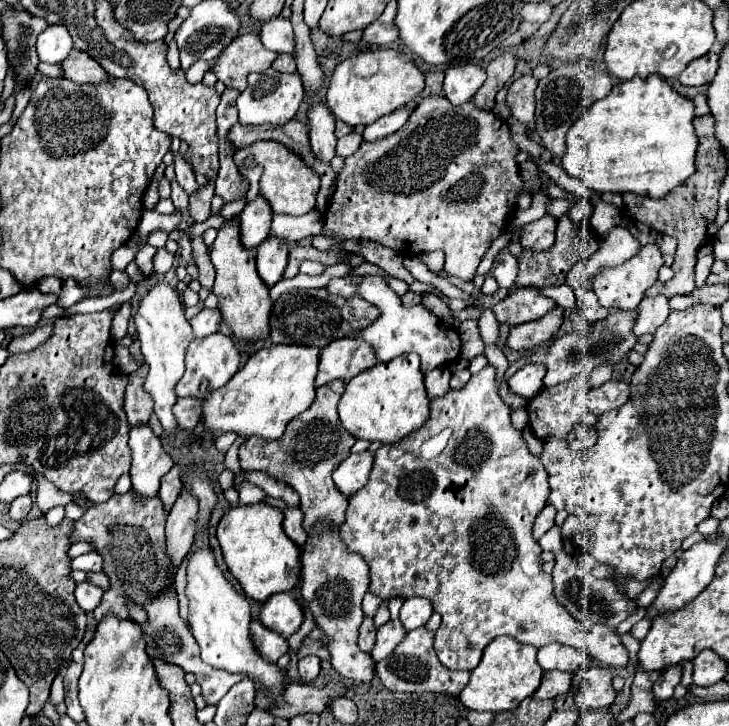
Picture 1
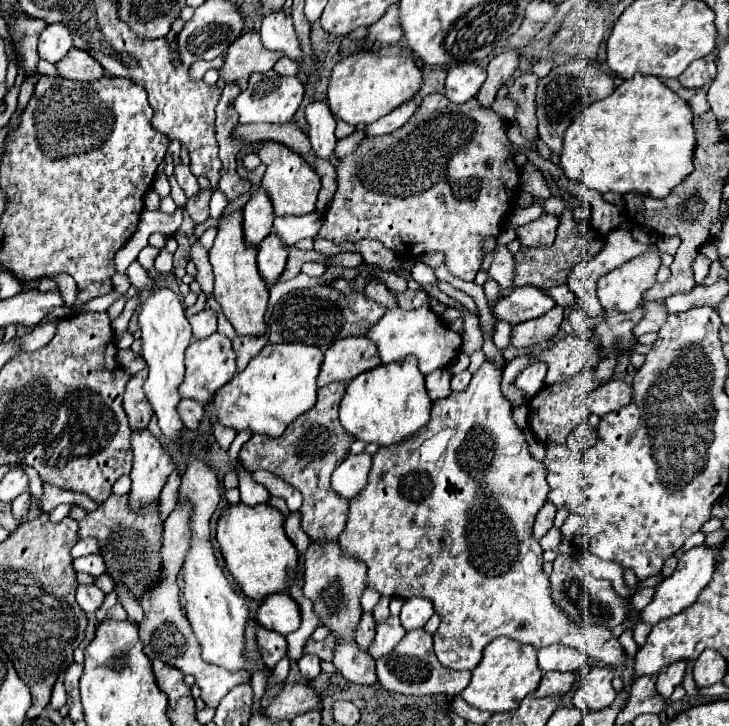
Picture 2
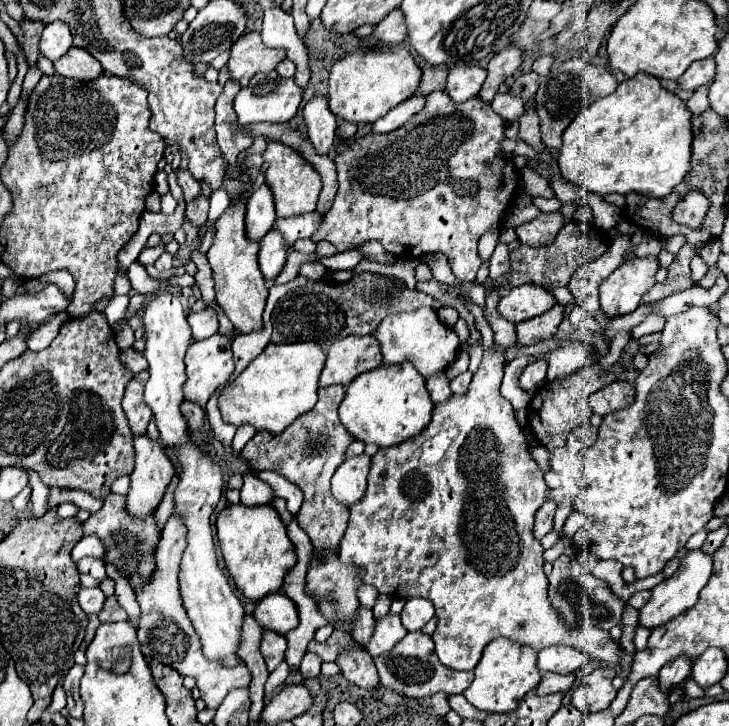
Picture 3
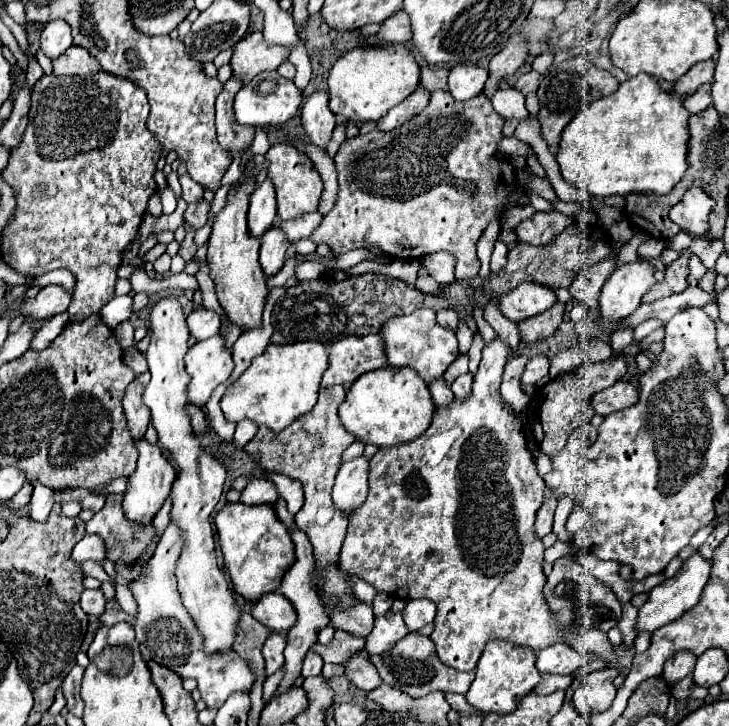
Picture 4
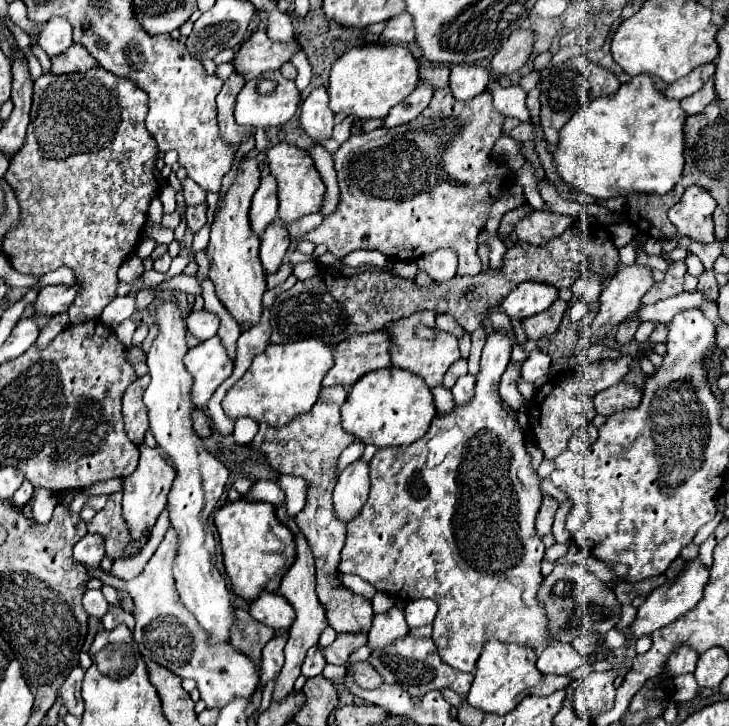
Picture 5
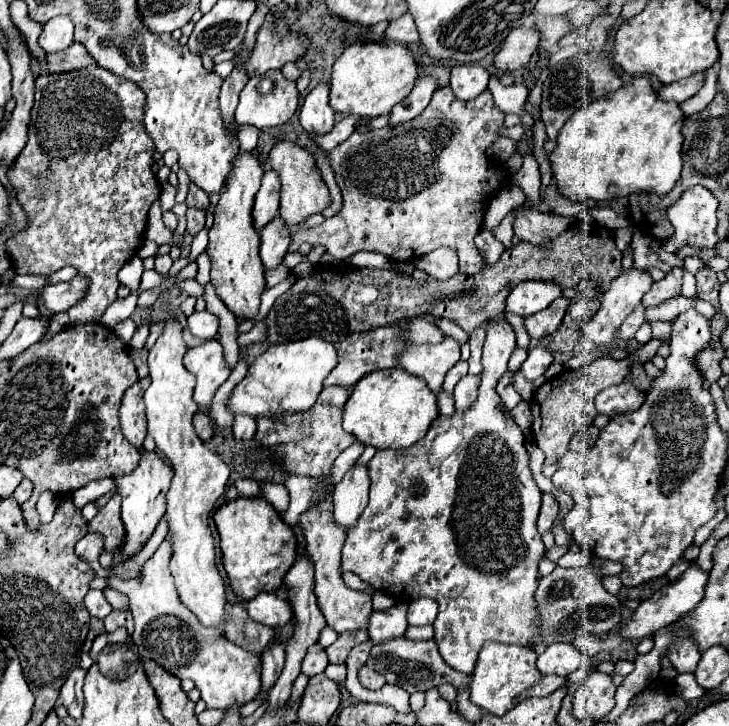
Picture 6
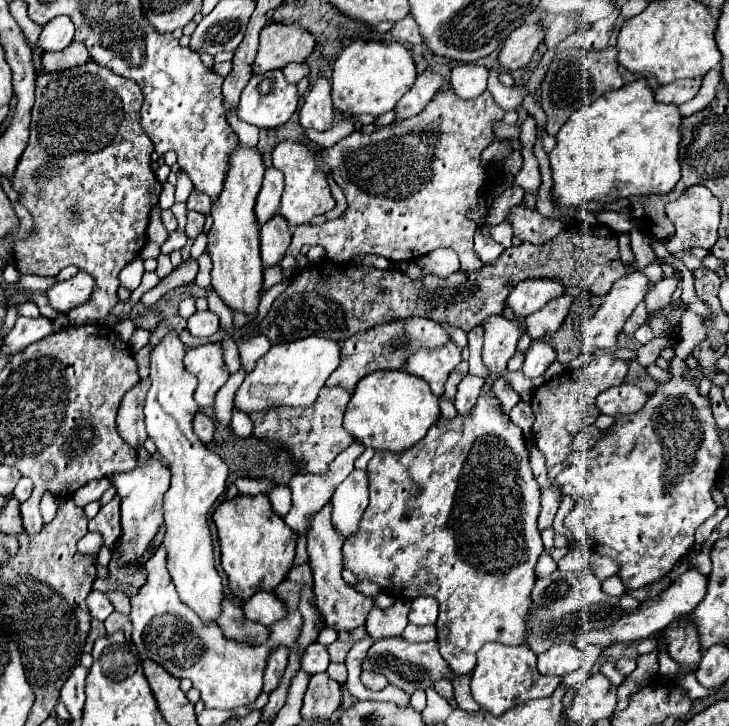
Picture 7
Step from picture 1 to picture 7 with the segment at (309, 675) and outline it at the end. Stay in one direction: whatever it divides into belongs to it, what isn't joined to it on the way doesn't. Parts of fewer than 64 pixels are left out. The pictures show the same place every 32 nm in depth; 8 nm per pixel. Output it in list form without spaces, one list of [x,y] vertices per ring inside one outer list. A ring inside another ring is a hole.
[[[314,642],[306,648],[306,654],[302,658],[302,668],[304,672],[310,672],[312,674],[318,674],[318,672],[324,672],[330,664],[330,658],[328,658],[328,652],[326,652],[326,646]]]

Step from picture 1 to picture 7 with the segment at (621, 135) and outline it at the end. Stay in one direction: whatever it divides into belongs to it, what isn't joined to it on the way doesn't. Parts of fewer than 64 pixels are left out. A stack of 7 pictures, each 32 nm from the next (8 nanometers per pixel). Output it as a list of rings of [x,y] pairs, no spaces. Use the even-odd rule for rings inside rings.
[[[638,78],[574,112],[556,136],[556,148],[548,154],[554,182],[552,196],[560,204],[580,208],[592,200],[608,204],[638,194],[668,194],[680,180],[678,146],[682,114],[676,104],[692,100],[700,84],[702,78],[676,80],[660,86],[654,98],[648,82]]]

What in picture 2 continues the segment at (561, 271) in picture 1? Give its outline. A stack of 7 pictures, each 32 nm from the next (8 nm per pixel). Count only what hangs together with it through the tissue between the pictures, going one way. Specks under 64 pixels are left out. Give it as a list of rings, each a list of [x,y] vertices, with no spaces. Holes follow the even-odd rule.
[[[564,212],[560,216],[560,226],[556,232],[556,240],[550,248],[520,248],[518,254],[514,254],[516,258],[516,276],[514,276],[514,286],[536,286],[536,288],[552,288],[552,286],[560,286],[566,284],[566,276],[572,270],[572,266],[590,260],[592,256],[596,256],[596,252],[602,250],[604,244],[604,236],[590,226],[586,230],[584,224],[576,224],[574,218]]]

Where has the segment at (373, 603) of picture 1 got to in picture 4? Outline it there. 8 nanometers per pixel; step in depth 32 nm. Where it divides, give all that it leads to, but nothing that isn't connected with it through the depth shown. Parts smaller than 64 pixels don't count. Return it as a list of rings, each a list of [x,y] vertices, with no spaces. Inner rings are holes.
[[[348,576],[346,579],[350,584],[354,584],[354,592],[356,592],[358,600],[364,600],[366,604],[372,604],[372,602],[374,602],[374,596],[376,596],[378,592],[376,592],[376,588],[374,588],[372,584],[368,584],[368,582],[356,576]]]

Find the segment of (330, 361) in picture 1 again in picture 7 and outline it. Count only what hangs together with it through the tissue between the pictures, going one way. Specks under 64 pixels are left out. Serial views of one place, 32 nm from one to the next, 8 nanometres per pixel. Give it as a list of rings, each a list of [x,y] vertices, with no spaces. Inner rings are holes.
[[[406,318],[406,320],[396,320],[390,324],[378,324],[376,328],[370,328],[368,332],[358,332],[356,336],[350,336],[348,340],[344,340],[342,350],[340,350],[340,366],[330,374],[325,386],[342,386],[346,390],[352,390],[364,376],[376,370],[402,368],[404,356],[408,358],[410,352],[416,352],[422,346],[438,348],[446,344],[448,340],[450,338],[444,332],[444,328],[428,318]]]

